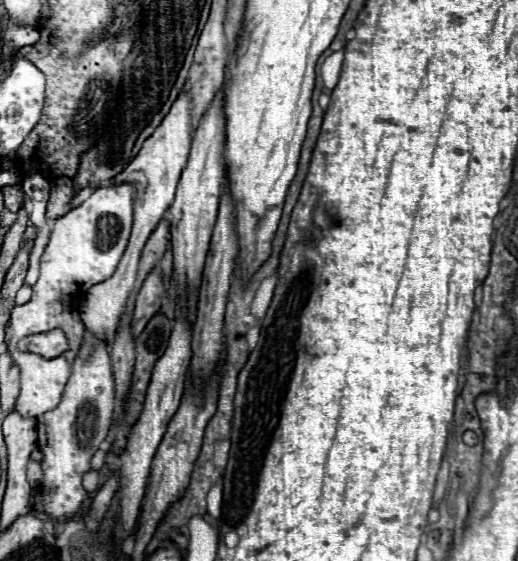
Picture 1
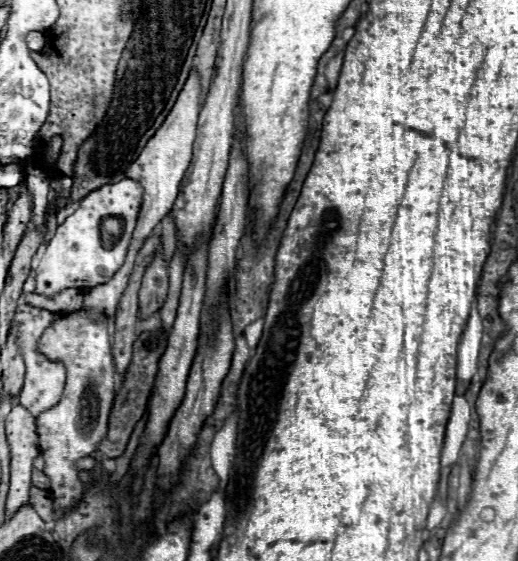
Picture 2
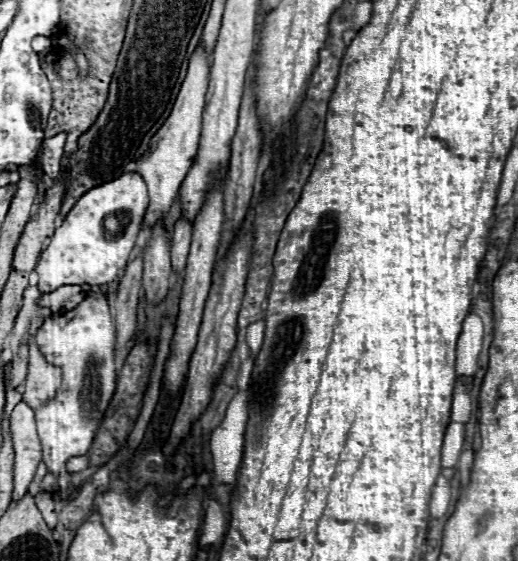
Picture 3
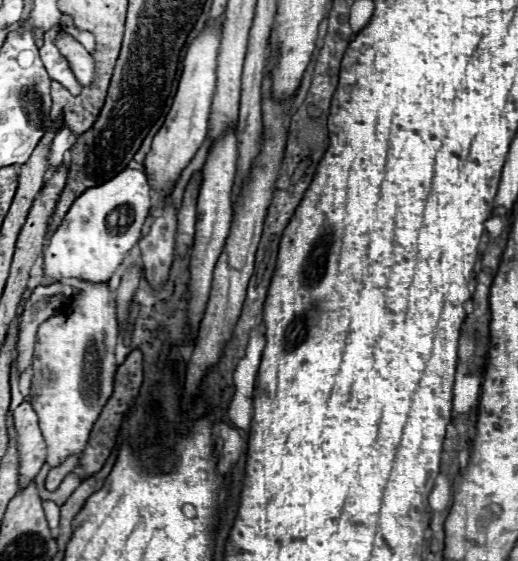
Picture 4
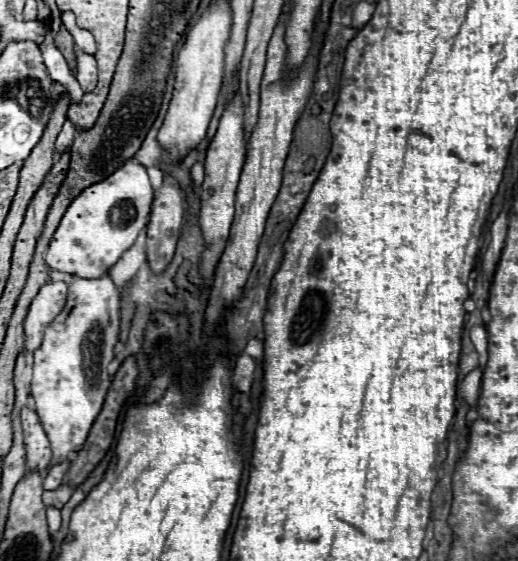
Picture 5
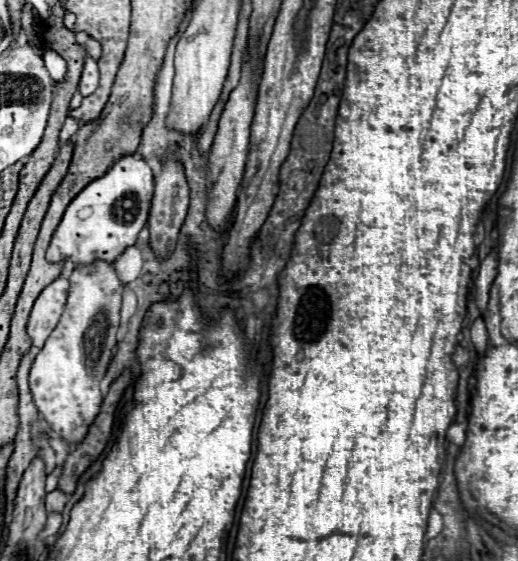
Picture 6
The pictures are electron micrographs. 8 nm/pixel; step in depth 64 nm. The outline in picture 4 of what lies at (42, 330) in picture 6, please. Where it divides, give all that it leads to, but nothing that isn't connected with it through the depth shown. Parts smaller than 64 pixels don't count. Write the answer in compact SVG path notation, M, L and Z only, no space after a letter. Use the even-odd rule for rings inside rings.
M40 284L30 294L24 314L20 318L20 334L18 334L18 370L24 372L32 364L32 352L36 346L38 326L44 324L54 312L60 310L64 300L64 286L58 284Z

